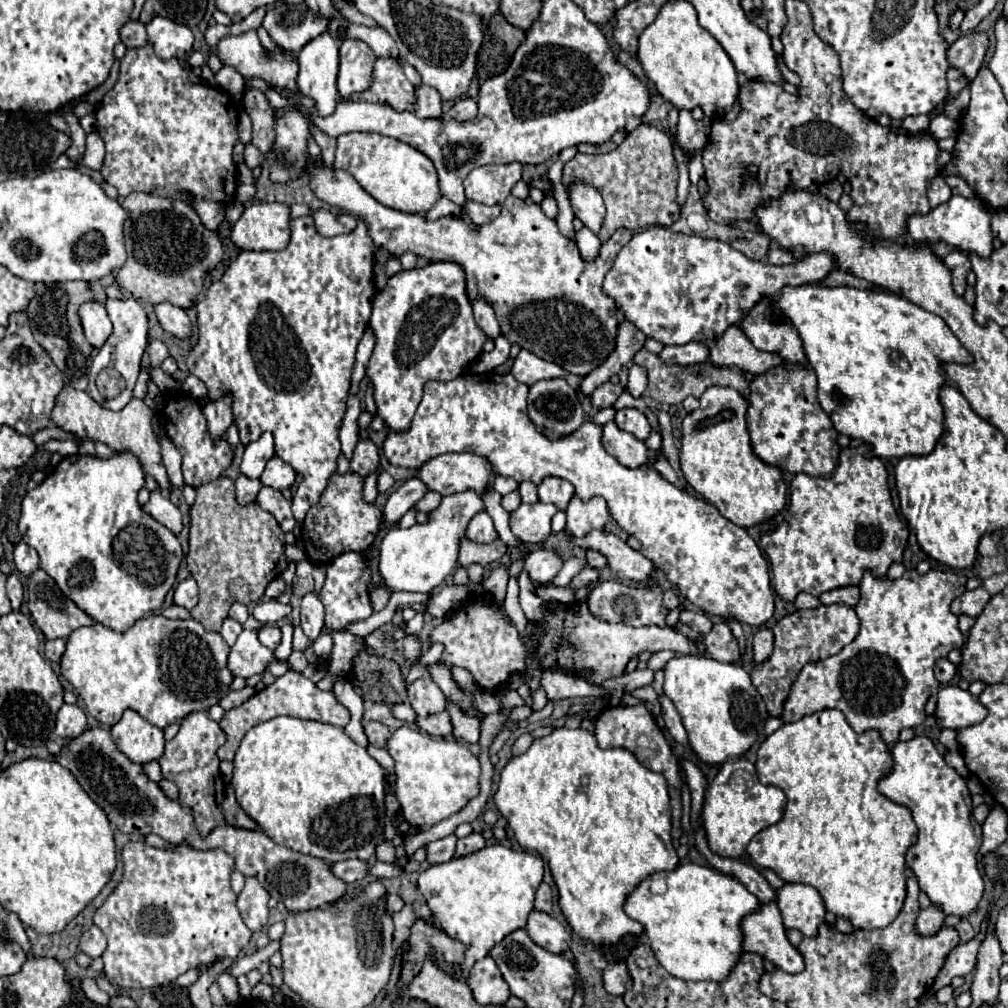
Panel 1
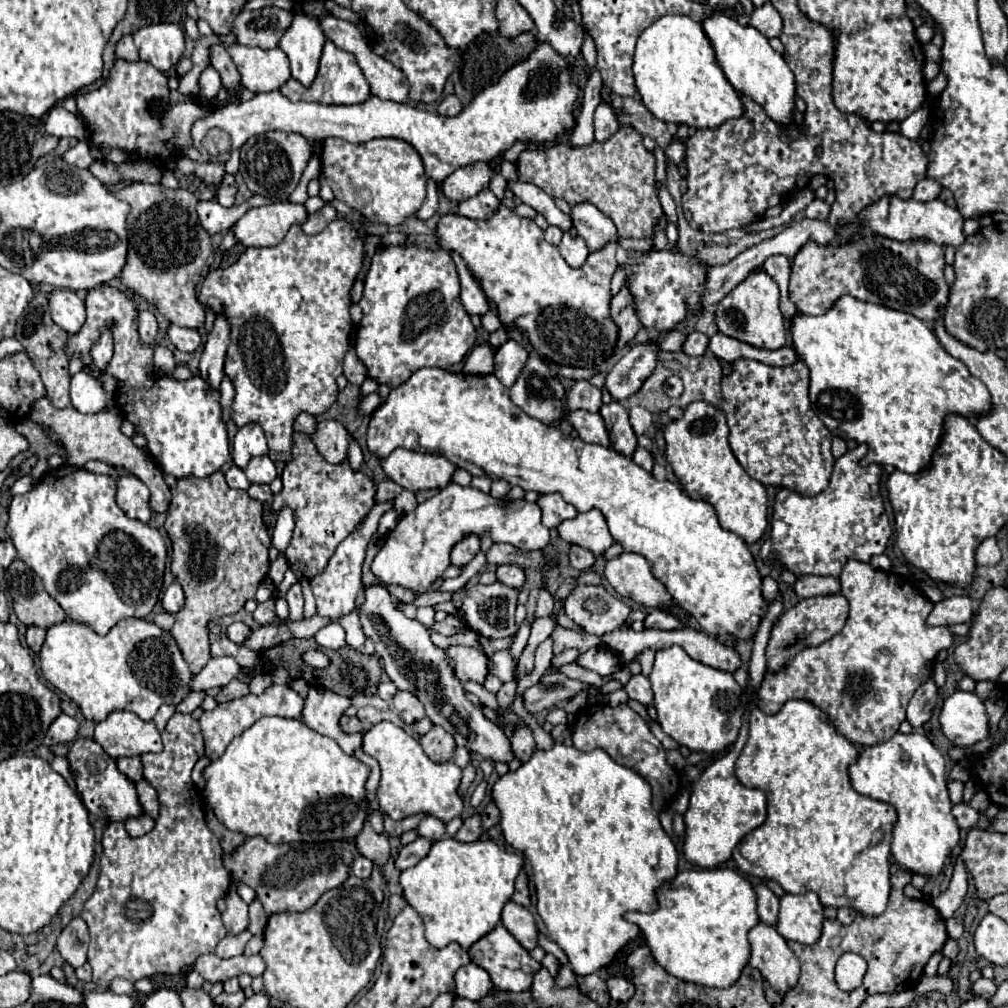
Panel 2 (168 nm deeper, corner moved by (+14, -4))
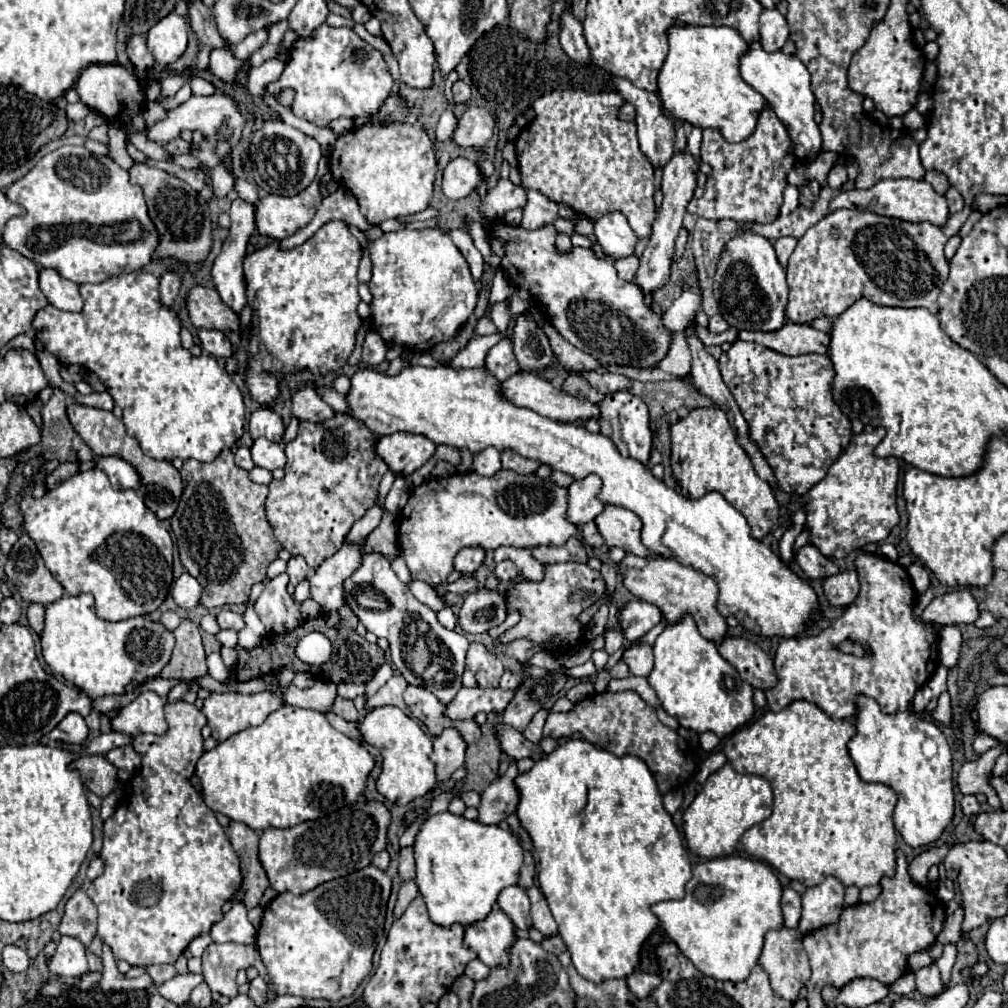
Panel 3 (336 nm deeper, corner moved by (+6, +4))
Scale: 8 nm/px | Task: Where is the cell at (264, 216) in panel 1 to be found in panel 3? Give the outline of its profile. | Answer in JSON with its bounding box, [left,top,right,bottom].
[256,180,322,240]

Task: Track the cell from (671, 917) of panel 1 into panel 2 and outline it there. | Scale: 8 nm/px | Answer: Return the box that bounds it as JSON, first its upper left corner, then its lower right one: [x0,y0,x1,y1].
[626,868,760,988]

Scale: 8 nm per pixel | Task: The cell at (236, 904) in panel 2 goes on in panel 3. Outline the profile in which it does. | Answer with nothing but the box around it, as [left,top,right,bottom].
[210,904,256,944]

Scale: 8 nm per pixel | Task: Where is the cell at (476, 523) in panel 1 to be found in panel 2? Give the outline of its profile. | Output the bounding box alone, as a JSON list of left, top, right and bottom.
[452,536,480,568]

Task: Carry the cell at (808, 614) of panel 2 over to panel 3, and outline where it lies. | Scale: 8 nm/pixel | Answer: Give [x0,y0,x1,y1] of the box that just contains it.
[822,570,860,608]

